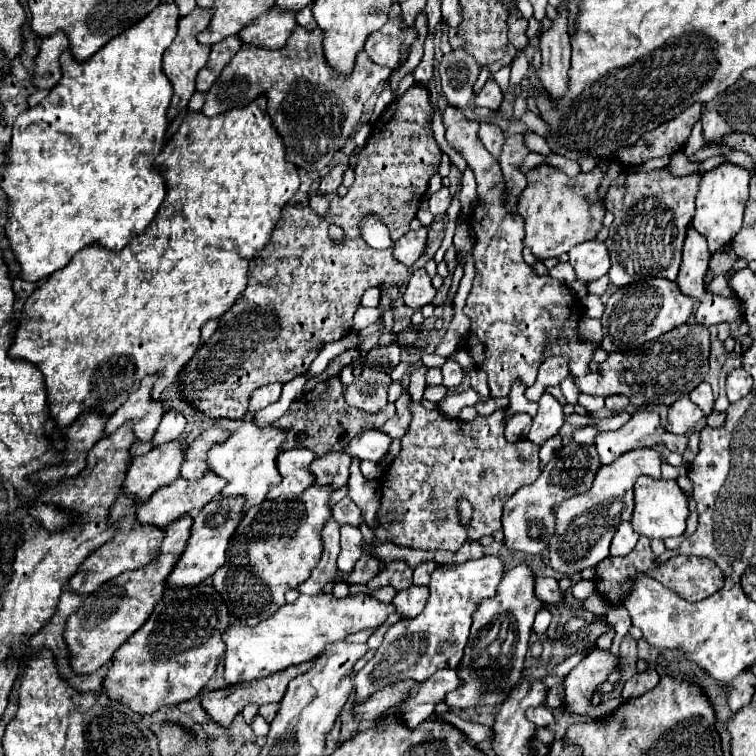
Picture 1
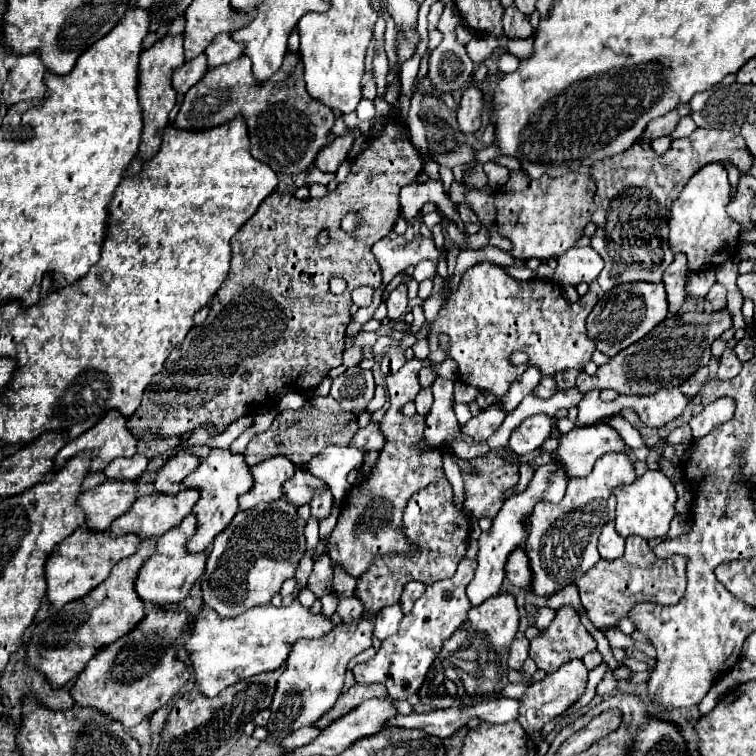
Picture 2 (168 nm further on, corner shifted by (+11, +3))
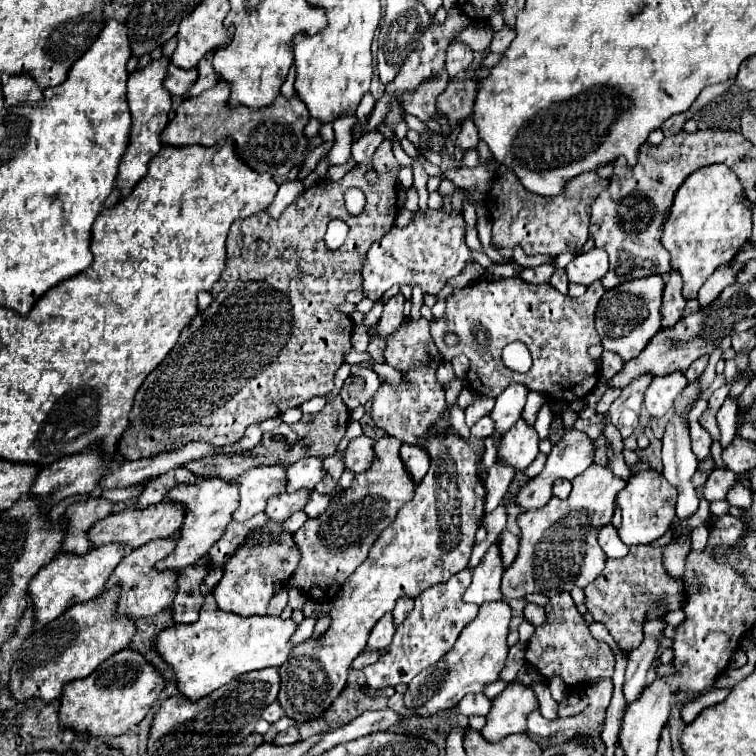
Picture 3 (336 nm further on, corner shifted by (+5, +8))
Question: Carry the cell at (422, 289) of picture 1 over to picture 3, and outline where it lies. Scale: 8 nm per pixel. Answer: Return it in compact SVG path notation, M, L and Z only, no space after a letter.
M402 293L388 299L388 303L384 307L384 313L378 321L378 335L386 337L386 335L394 333L394 329L398 329L398 325L402 325L402 321L404 321L404 303L406 303L406 299L404 299Z

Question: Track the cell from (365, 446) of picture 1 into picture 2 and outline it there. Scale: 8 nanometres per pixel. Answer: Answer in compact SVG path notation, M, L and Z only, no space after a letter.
M328 446L316 458L302 464L300 468L324 480L330 486L336 502L342 504L350 490L346 476L350 470L360 468L360 464L362 464L360 450L352 450L352 446Z

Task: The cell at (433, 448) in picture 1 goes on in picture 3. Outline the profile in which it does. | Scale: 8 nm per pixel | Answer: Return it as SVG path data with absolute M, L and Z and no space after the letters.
M384 435L374 443L376 459L366 473L356 475L354 483L346 489L344 499L318 517L318 529L304 535L304 525L294 533L294 541L302 551L302 559L290 577L286 587L298 587L318 603L328 603L340 589L340 585L356 571L368 557L370 547L378 535L394 521L396 513L414 497L416 483L400 457L402 443L396 437Z

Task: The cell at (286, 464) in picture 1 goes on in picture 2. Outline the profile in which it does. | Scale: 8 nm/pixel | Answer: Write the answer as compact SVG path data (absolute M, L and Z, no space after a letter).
M268 458L260 466L250 468L250 472L254 486L238 498L240 510L256 508L260 502L270 504L278 500L282 484L294 476L296 468L292 466L292 462L288 462L288 458Z

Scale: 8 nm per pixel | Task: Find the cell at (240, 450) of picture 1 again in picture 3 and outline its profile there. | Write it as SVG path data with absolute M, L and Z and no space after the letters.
M218 477L202 479L194 485L176 485L170 491L170 499L178 501L186 507L186 517L180 527L180 539L172 555L168 555L164 561L160 561L158 569L186 569L198 561L198 557L204 557L212 545L224 535L226 525L232 521L232 513L238 509L238 485L232 481L224 481Z

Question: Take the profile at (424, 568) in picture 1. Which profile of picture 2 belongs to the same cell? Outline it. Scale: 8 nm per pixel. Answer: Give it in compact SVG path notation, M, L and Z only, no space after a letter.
M408 582L408 586L404 586L404 592L402 592L402 598L400 598L400 606L402 606L402 612L408 614L414 606L414 602L424 594L426 586L422 582Z

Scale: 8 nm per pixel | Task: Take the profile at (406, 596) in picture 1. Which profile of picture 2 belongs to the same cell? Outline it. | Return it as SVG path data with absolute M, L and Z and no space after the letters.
M394 604L394 606L388 606L384 608L378 616L376 616L376 624L374 624L374 636L382 642L386 640L388 636L392 636L396 630L398 630L398 624L402 620L402 610L400 610L400 604Z

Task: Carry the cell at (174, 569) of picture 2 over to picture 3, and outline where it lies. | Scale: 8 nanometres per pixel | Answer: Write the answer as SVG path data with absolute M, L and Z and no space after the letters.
M166 537L166 541L150 541L150 545L142 545L142 549L132 549L126 553L106 583L106 589L114 583L122 585L118 613L138 619L156 615L158 611L170 607L170 601L174 601L174 581L178 581L178 573L158 573L158 569L154 569L162 557L170 555L170 549L174 549L174 537Z

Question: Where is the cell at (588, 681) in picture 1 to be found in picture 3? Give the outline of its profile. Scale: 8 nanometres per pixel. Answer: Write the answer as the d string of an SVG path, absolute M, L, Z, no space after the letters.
M510 683L506 691L502 691L486 717L486 725L482 729L484 739L500 741L506 735L526 731L526 717L538 709L538 697L534 691L520 683Z

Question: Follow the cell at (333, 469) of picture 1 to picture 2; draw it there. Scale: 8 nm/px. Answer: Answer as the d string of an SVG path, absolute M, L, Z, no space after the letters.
M296 470L296 474L288 482L284 482L282 498L292 502L292 506L300 508L312 500L312 494L316 494L316 490L324 490L324 482L312 478L312 474L304 474L302 470Z

